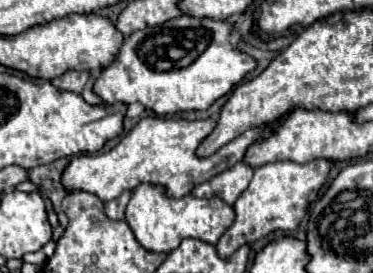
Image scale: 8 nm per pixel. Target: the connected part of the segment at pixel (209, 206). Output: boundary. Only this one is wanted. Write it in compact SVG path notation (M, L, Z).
M140 184L126 206L126 222L132 228L136 240L150 252L172 252L184 238L196 238L208 244L216 244L218 238L234 222L234 210L220 198L166 198L160 186Z

